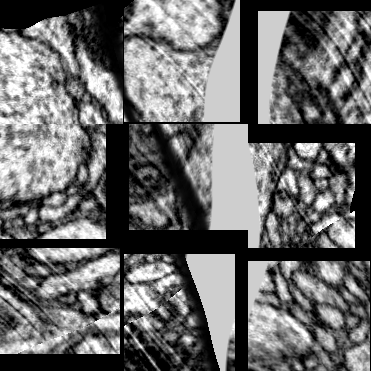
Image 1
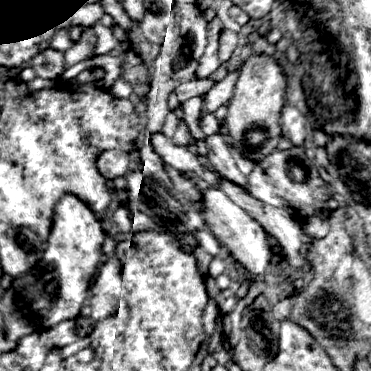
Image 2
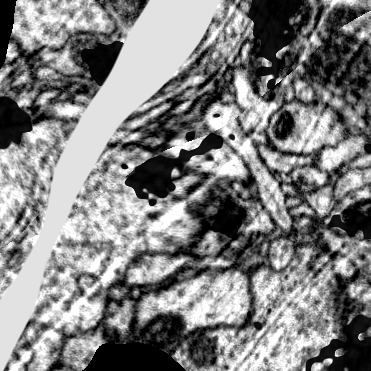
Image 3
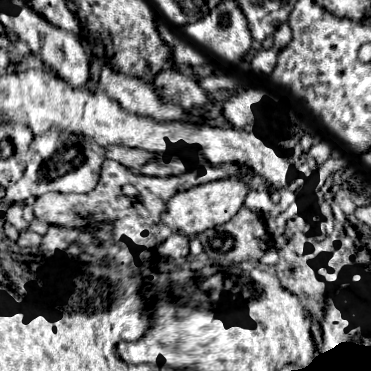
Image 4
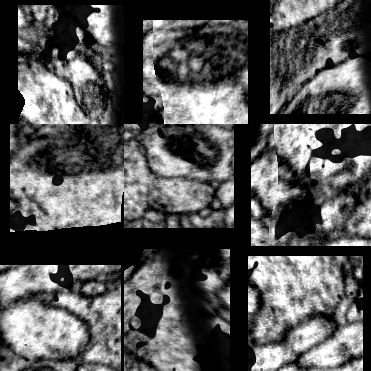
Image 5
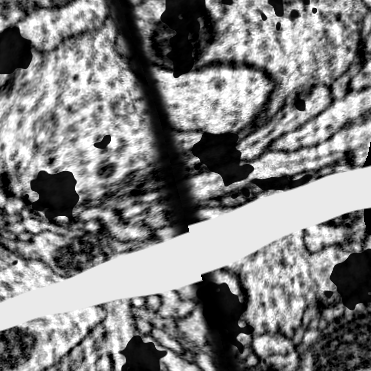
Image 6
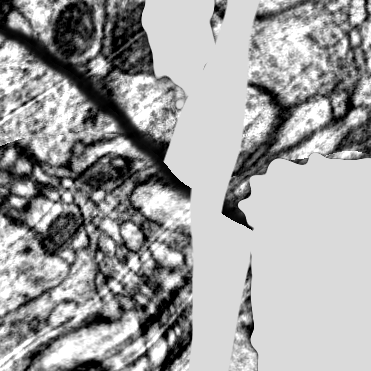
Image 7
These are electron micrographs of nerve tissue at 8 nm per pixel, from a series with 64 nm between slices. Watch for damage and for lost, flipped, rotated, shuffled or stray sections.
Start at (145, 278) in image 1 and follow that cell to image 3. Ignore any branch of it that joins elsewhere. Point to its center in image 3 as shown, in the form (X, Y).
(276, 161)

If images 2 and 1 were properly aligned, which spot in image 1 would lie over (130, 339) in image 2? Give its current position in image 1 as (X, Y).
(34, 118)

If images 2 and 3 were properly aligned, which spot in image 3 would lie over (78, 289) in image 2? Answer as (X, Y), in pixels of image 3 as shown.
(158, 295)

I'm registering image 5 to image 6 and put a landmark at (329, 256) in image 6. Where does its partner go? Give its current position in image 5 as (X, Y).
(179, 181)

